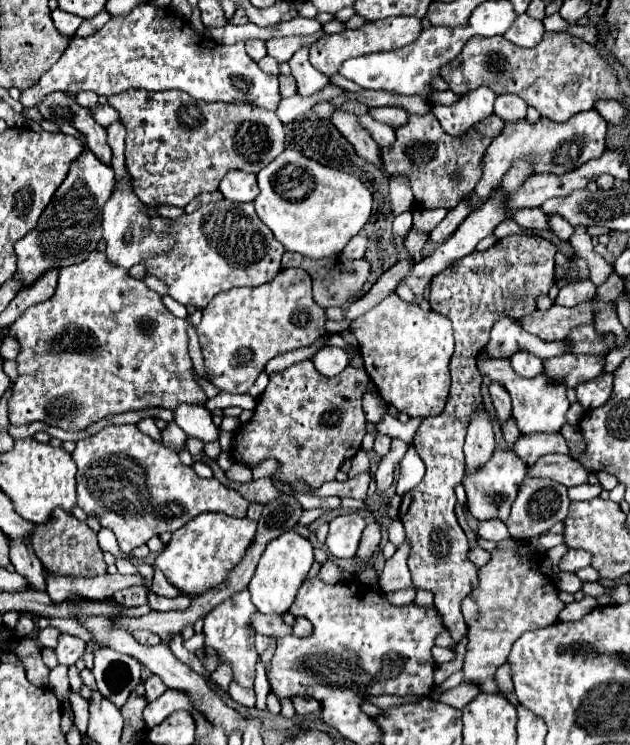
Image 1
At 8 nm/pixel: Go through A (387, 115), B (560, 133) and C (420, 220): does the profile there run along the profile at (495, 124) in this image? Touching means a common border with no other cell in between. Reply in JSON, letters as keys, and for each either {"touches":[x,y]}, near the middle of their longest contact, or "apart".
{"A":{"touches":[405,123]},"B":{"touches":[483,157]},"C":{"touches":[432,208]}}

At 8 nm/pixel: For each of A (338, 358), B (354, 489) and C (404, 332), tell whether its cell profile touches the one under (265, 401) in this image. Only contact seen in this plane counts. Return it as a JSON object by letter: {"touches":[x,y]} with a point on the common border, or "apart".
{"A":{"touches":[324,376]},"B":{"touches":[322,485]},"C":{"touches":[366,373]}}

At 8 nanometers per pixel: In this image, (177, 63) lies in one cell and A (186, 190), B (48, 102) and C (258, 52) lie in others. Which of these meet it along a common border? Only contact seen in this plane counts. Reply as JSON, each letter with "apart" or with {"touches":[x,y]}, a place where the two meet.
{"A":{"touches":[193,97]},"B":{"touches":[52,92]},"C":{"touches":[248,54]}}

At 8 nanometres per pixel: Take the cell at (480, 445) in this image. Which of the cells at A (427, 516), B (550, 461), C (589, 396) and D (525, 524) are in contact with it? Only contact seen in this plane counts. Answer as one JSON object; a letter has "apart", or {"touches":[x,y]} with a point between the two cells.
{"A":{"touches":[464,440]},"B":"apart","C":"apart","D":"apart"}

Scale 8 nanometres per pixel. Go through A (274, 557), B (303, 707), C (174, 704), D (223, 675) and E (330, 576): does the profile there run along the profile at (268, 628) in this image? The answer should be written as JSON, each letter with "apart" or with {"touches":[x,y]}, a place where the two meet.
{"A":{"touches":[269,613]},"B":"apart","C":"apart","D":"apart","E":"apart"}

